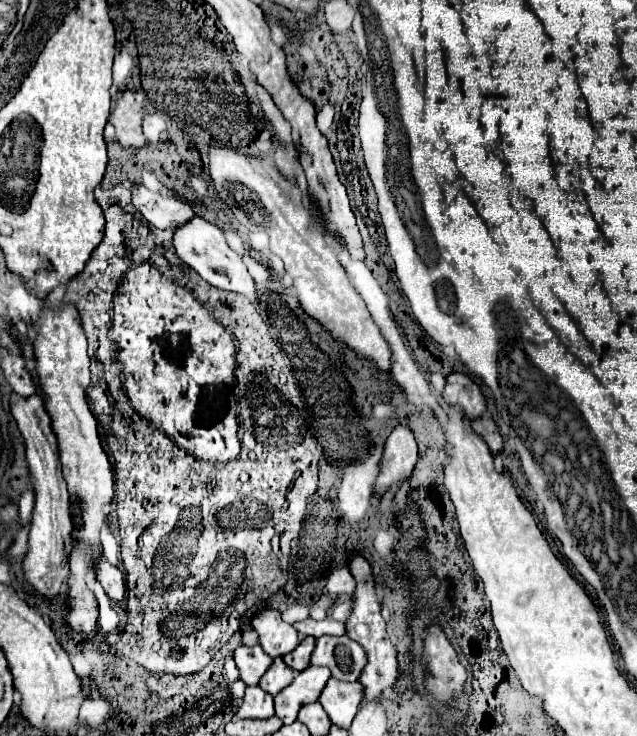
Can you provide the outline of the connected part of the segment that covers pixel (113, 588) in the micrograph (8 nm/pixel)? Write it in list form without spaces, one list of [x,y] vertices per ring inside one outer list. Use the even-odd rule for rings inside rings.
[[[102,558],[102,560],[96,564],[96,574],[98,574],[98,582],[102,584],[102,588],[106,590],[108,598],[110,598],[112,602],[124,600],[124,592],[126,592],[126,588],[124,588],[124,576],[122,576],[122,572],[120,572],[118,568],[110,566],[110,564]]]

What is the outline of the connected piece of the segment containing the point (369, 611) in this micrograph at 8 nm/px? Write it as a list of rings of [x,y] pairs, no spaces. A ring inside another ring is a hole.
[[[352,548],[348,566],[350,566],[350,574],[356,580],[356,590],[354,590],[354,600],[352,600],[352,612],[346,620],[346,634],[352,640],[356,640],[366,650],[366,656],[368,656],[368,664],[360,674],[360,682],[364,684],[364,700],[362,700],[364,704],[368,700],[376,700],[376,698],[380,700],[384,690],[394,686],[398,678],[398,660],[396,660],[396,648],[392,646],[392,640],[386,632],[386,622],[380,614],[380,602],[376,598],[376,584],[370,576],[368,560],[360,554],[360,550]]]

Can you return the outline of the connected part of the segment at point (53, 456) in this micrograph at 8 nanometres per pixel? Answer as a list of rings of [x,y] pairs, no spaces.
[[[12,392],[10,406],[12,406],[12,416],[16,418],[18,428],[26,442],[26,460],[28,460],[28,470],[30,470],[30,478],[32,478],[32,488],[36,494],[32,526],[30,526],[30,534],[28,534],[28,552],[22,562],[24,580],[34,588],[34,592],[38,596],[54,598],[54,596],[58,596],[64,578],[70,574],[70,568],[68,568],[70,530],[72,530],[70,496],[68,496],[66,482],[64,482],[64,476],[60,470],[56,438],[50,430],[50,416],[44,412],[42,398],[40,396],[20,398],[18,394]]]

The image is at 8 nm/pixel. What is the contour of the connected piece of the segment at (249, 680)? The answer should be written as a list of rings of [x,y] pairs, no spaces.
[[[240,646],[234,652],[234,660],[240,670],[242,682],[248,686],[256,686],[258,680],[262,678],[262,674],[272,664],[272,658],[262,650],[262,646],[252,646],[252,648]]]

